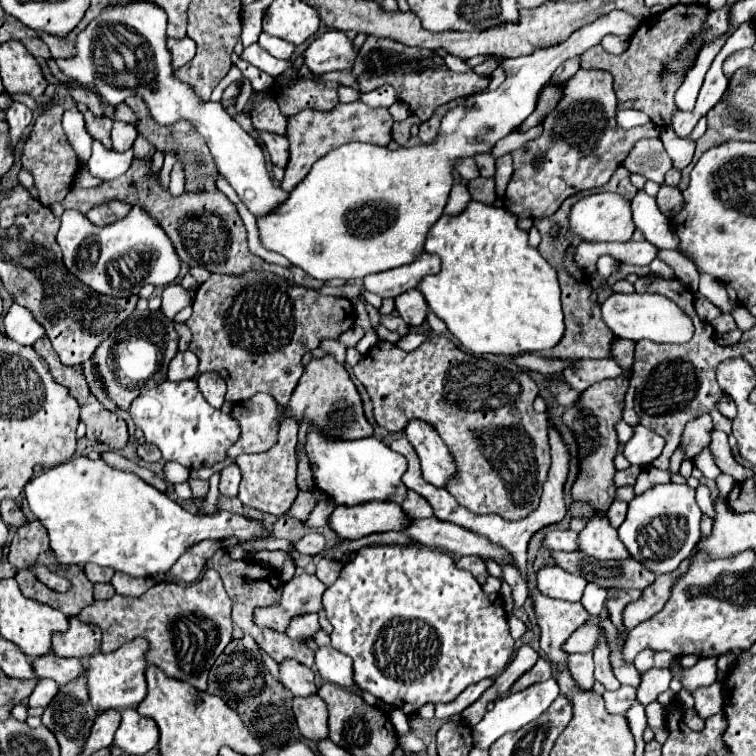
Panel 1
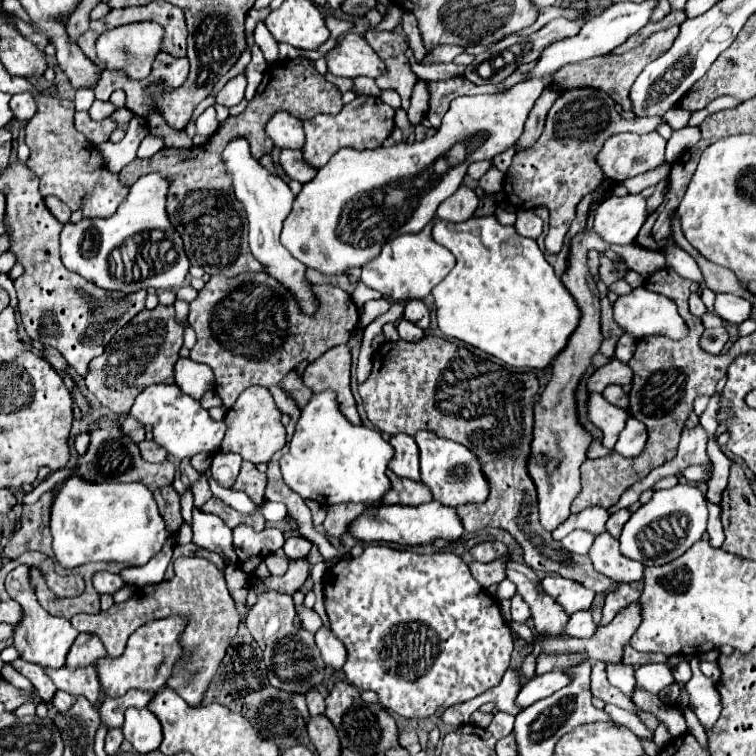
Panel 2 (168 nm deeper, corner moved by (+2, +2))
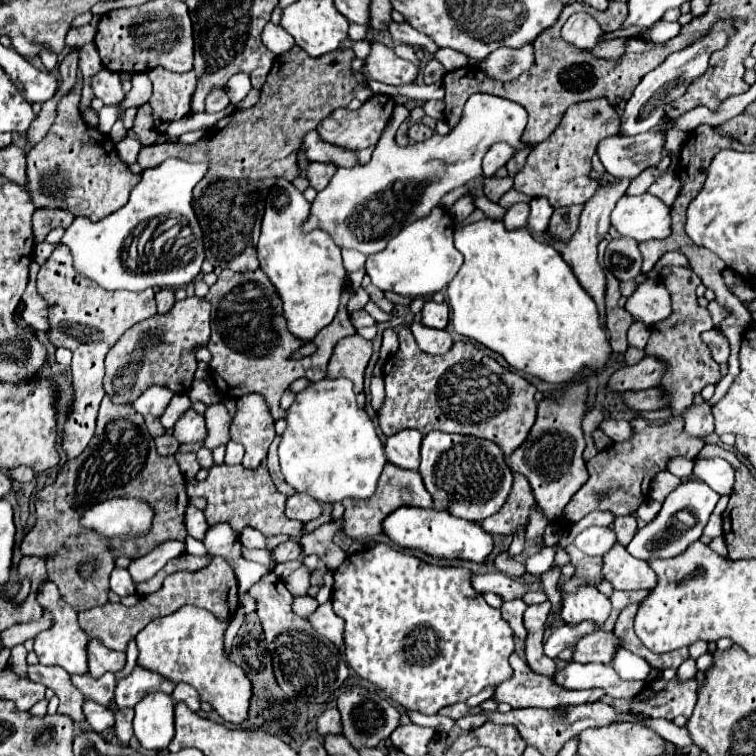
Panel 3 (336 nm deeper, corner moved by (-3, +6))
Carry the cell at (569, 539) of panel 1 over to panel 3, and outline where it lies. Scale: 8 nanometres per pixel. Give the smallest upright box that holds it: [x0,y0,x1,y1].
[574,526,616,556]

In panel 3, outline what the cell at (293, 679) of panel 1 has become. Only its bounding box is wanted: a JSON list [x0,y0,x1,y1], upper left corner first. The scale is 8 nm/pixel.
[318,710,340,736]

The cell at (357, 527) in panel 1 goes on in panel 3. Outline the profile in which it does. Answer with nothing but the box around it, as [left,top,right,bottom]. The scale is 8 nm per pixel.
[382,506,492,564]

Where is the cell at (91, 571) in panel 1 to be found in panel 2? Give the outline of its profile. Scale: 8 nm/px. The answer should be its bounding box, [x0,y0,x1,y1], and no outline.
[93,572,125,594]

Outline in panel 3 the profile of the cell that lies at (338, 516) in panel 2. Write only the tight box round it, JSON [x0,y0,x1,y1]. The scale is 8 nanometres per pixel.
[342,464,432,540]

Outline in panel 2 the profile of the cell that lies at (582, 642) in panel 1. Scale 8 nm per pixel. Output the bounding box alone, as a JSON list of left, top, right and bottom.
[537,604,641,662]

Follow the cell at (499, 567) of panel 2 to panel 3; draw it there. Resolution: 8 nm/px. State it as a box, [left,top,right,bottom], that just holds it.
[508,528,524,558]

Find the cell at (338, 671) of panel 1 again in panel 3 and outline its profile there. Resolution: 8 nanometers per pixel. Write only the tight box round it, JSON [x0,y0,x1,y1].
[308,602,344,648]

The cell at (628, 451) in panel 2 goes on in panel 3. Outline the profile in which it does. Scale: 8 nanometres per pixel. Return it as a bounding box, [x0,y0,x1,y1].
[600,420,634,442]

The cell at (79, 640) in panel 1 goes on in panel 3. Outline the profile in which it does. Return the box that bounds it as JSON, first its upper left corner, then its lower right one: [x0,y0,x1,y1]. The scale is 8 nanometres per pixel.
[86,640,126,678]

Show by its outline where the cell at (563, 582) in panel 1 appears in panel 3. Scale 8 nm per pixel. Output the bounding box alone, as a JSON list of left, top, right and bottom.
[560,586,612,624]

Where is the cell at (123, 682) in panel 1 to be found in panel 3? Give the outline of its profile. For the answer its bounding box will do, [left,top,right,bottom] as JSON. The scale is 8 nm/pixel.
[136,606,252,722]

